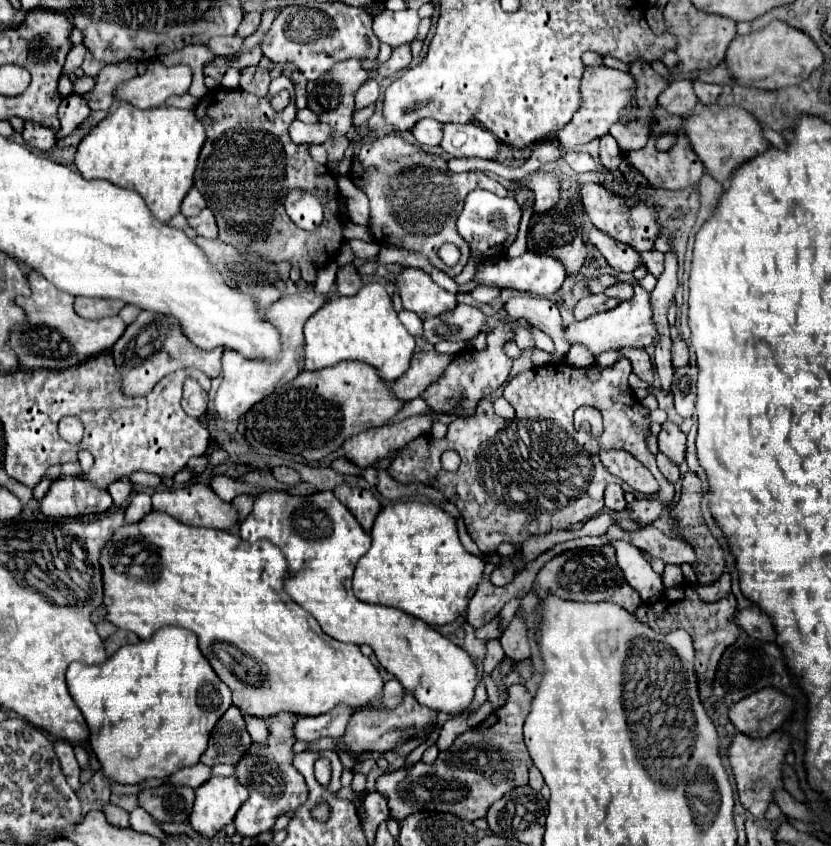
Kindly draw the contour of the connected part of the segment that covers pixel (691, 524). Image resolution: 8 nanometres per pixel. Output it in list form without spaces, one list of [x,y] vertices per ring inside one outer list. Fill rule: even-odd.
[[[686,472],[684,474],[684,484],[682,484],[682,496],[676,504],[676,508],[670,512],[670,518],[674,518],[674,524],[678,528],[678,532],[682,534],[682,538],[694,548],[696,556],[698,556],[698,562],[694,564],[694,570],[696,570],[696,576],[698,576],[698,582],[700,584],[710,584],[714,580],[720,578],[720,574],[724,572],[724,550],[722,546],[718,544],[718,540],[712,536],[712,532],[708,530],[706,526],[706,520],[702,516],[702,510],[700,510],[700,502],[702,502],[702,482],[698,478],[698,474],[694,472]],[[722,564],[722,568],[720,568]]]

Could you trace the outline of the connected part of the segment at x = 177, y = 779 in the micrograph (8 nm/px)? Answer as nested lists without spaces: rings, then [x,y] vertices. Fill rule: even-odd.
[[[198,762],[196,766],[190,768],[182,768],[180,772],[172,774],[168,778],[170,784],[174,786],[188,786],[188,788],[198,788],[200,784],[204,784],[210,778],[210,766],[204,766],[202,762]]]

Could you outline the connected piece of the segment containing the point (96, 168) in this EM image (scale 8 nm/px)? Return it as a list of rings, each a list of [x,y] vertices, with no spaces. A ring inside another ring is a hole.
[[[120,102],[120,106],[114,108],[100,124],[96,124],[96,128],[92,128],[92,132],[80,142],[74,164],[78,166],[80,174],[86,180],[100,178],[100,180],[108,180],[116,186],[138,192],[144,198],[150,212],[158,220],[168,222],[174,214],[180,212],[180,204],[194,184],[194,170],[198,164],[198,156],[200,156],[204,138],[206,138],[204,126],[200,124],[200,120],[194,116],[192,110],[180,110],[174,106],[140,110],[128,102]]]

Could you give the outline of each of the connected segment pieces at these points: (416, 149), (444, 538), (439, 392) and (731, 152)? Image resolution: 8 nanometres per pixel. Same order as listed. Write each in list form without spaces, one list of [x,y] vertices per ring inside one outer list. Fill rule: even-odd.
[[[386,134],[372,144],[362,144],[360,152],[352,162],[352,182],[362,188],[370,198],[370,226],[376,242],[414,250],[424,254],[432,266],[446,272],[448,276],[458,276],[468,262],[470,248],[466,240],[456,232],[456,220],[462,212],[464,198],[476,188],[484,188],[506,196],[508,190],[492,176],[484,172],[464,172],[454,174],[446,166],[446,158],[428,154],[420,146],[406,142],[398,134]],[[452,242],[460,248],[462,258],[456,266],[446,266],[438,258],[438,248]]]
[[[419,500],[394,502],[394,504],[388,504],[388,506],[382,508],[382,512],[380,512],[380,516],[376,518],[376,524],[374,524],[374,528],[372,528],[372,546],[370,546],[370,550],[358,560],[358,564],[356,564],[356,570],[354,570],[354,596],[356,596],[358,600],[362,600],[362,602],[398,608],[398,610],[402,610],[402,612],[406,612],[406,614],[410,614],[410,616],[416,616],[416,618],[424,620],[424,622],[430,624],[430,626],[444,626],[444,624],[454,622],[458,616],[462,616],[462,614],[466,612],[472,594],[476,592],[478,584],[480,584],[482,578],[484,578],[484,566],[486,566],[484,560],[480,560],[480,558],[472,556],[470,552],[466,552],[464,546],[460,544],[458,532],[456,532],[456,520],[454,520],[450,514],[446,514],[444,510],[440,510],[438,506],[434,506],[434,504],[430,502],[428,502],[428,504],[422,504]]]
[[[500,322],[488,333],[488,346],[482,352],[476,350],[466,350],[456,360],[446,368],[442,378],[428,386],[428,392],[422,394],[422,398],[428,402],[428,406],[436,414],[444,416],[468,416],[474,414],[474,408],[482,396],[488,396],[496,392],[508,378],[510,368],[512,368],[512,358],[508,358],[502,350],[502,344],[506,340],[515,341],[514,332],[516,327],[510,323]]]
[[[698,106],[696,114],[684,118],[684,132],[696,156],[706,166],[708,174],[714,176],[718,182],[728,180],[736,166],[762,154],[770,146],[770,142],[762,136],[762,128],[758,126],[756,118],[740,106]]]

